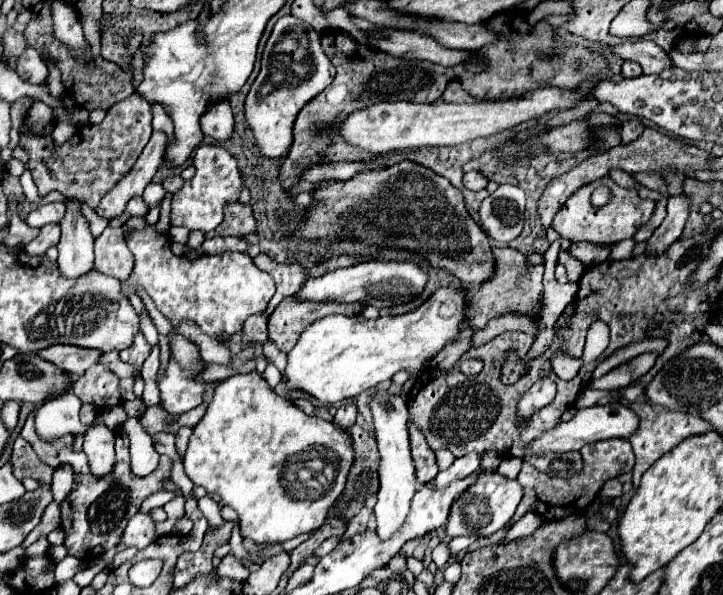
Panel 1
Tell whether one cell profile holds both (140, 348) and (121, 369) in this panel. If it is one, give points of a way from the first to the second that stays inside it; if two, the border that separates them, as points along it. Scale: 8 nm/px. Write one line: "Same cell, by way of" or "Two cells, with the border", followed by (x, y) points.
Two cells, with the border (119, 351), (119, 356), (121, 360), (135, 367), (135, 374), (133, 374), (133, 376)

